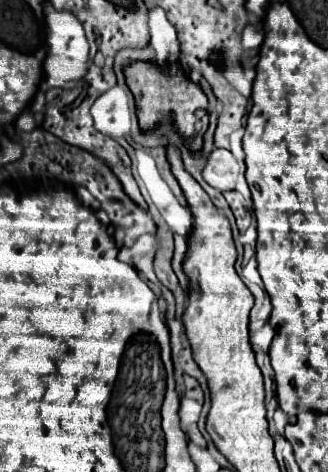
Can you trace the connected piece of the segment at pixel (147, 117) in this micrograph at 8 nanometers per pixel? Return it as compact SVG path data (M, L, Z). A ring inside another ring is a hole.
M151 63L129 65L125 69L125 77L127 77L127 87L135 97L141 131L151 131L159 123L169 119L191 153L199 153L203 149L203 135L207 131L209 117L207 117L207 97L203 95L197 83L191 83L177 67L171 67L163 73L157 65L151 65Z

